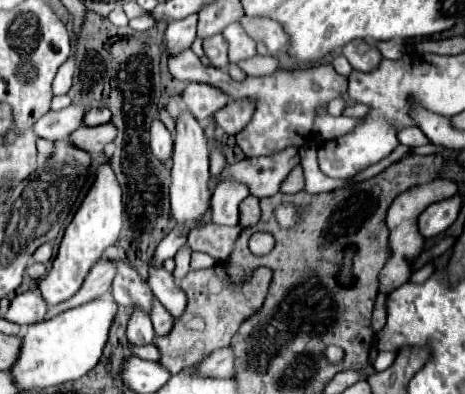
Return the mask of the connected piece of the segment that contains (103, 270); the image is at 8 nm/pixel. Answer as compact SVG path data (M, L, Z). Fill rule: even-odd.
M109 261L95 263L95 267L91 267L91 271L87 273L87 279L83 281L83 287L77 291L77 295L67 299L67 303L59 303L59 307L49 307L47 319L55 317L55 315L59 315L59 313L63 313L67 309L89 303L91 299L99 299L101 295L105 295L109 291L113 277L115 277L113 263L109 263Z

